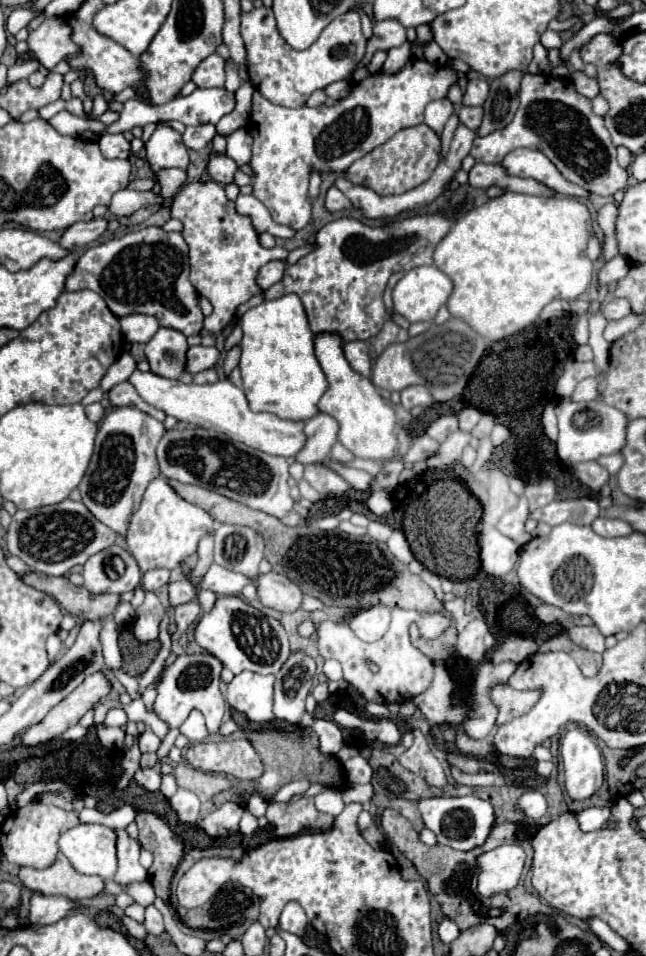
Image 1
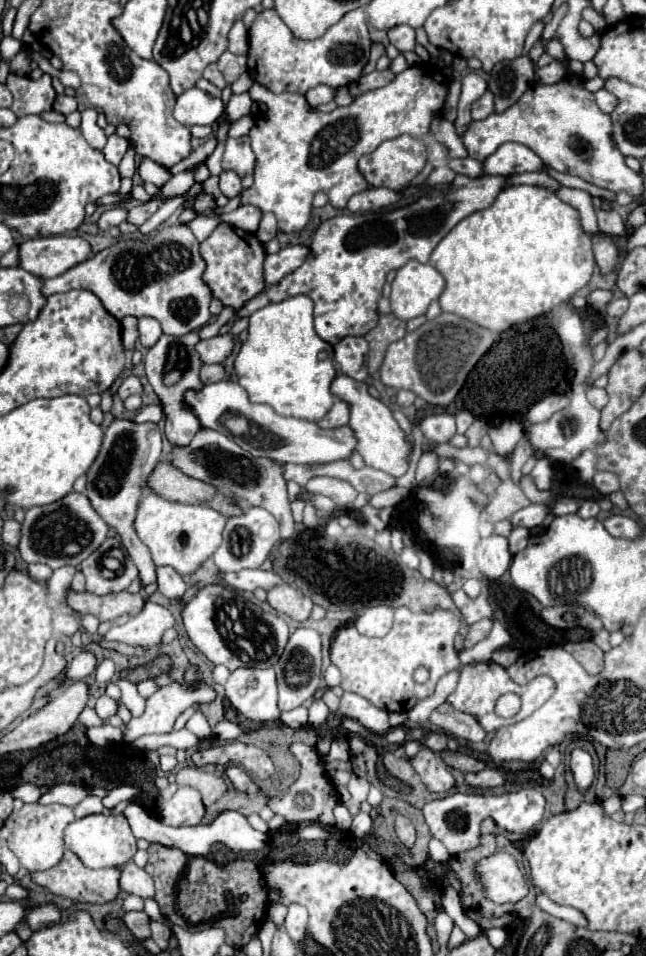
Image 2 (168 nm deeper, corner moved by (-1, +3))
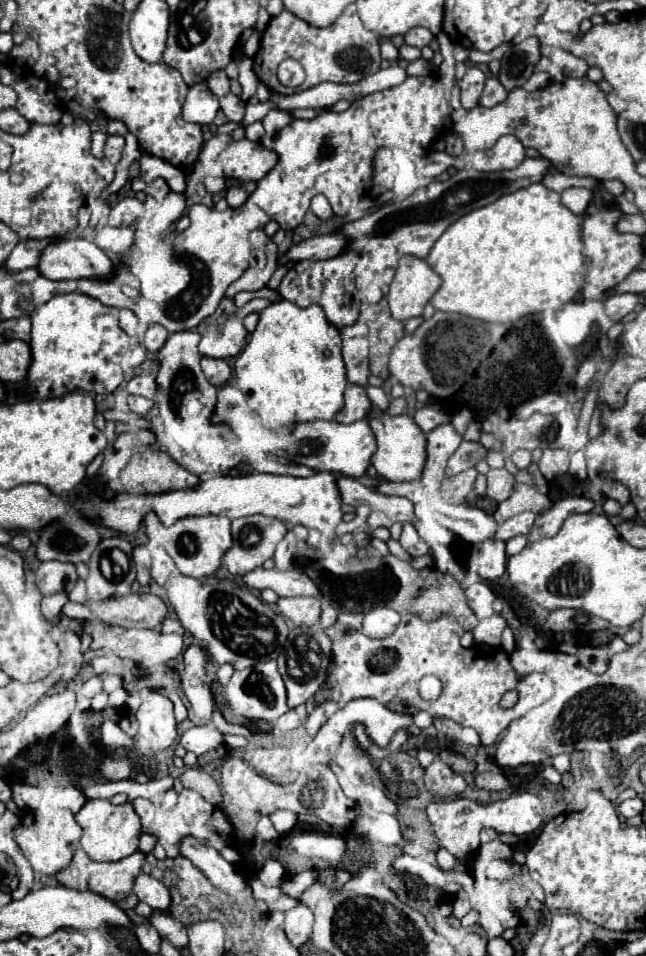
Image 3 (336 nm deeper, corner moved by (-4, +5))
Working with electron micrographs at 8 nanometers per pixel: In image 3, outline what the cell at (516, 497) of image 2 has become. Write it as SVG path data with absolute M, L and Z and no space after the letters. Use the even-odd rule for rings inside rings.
M514 484L512 494L500 502L494 510L494 518L498 522L504 522L508 518L512 518L514 514L520 514L524 510L534 510L534 512L542 512L550 506L550 500L546 494L542 494L538 488L532 488L528 484Z

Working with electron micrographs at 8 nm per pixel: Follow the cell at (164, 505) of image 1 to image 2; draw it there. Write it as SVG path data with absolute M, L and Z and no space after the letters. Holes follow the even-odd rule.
M147 492L137 508L137 518L135 518L135 530L137 536L145 542L145 546L151 550L153 562L157 566L173 566L181 576L191 576L195 570L201 568L201 564L213 556L213 552L219 548L221 544L221 534L225 528L227 518L223 514L219 514L217 510L209 508L209 506L183 506L177 502L169 502L161 496L157 496L155 492Z

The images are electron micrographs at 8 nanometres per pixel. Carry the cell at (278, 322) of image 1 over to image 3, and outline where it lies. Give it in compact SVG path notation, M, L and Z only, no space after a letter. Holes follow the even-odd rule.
M272 300L260 314L256 330L250 334L246 346L236 358L234 364L236 384L248 396L250 408L254 408L264 426L280 428L294 420L320 420L334 418L334 414L344 404L344 390L348 384L344 362L340 356L340 332L328 324L324 310L318 304L296 306L288 300ZM324 350L330 350L332 356L324 358Z

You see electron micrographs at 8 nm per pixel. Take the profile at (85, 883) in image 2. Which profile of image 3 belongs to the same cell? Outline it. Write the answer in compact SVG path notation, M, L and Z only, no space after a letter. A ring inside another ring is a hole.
M76 848L70 864L66 868L62 868L54 878L58 884L62 884L66 888L90 890L110 902L118 902L132 890L132 880L140 872L140 866L142 866L142 854L138 854L138 852L124 860L118 860L118 862L94 862L86 856L86 852L82 848Z

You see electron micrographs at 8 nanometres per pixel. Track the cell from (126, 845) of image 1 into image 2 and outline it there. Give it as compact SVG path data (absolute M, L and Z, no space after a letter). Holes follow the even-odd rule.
M133 862L125 864L121 870L121 890L125 890L127 894L141 896L141 898L153 898L155 896L153 878Z

